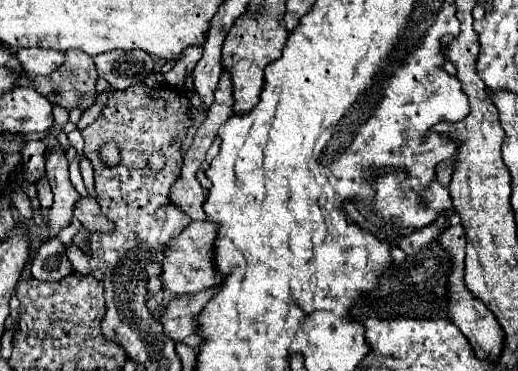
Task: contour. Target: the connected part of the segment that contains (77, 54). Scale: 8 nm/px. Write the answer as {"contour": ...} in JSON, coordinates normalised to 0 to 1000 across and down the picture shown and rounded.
{"contour":[[[153,132],[125,137],[125,170],[91,208],[68,208],[64,235],[125,294],[172,294],[183,278],[183,224],[191,202],[180,159]]]}

